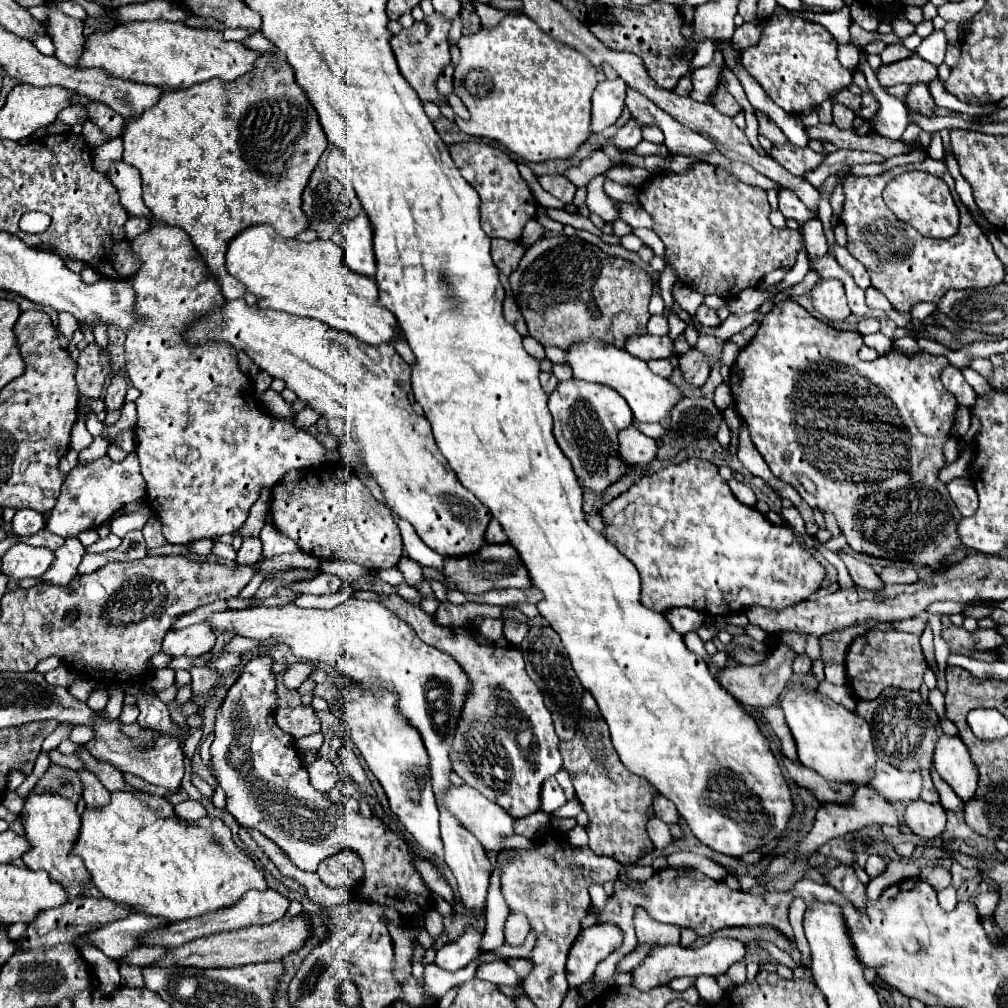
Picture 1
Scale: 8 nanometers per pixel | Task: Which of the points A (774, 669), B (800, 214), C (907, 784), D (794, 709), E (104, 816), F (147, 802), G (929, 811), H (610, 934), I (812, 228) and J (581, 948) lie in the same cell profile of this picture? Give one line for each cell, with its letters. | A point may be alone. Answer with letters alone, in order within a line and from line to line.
A
B
C
D
E F
G
H J
I

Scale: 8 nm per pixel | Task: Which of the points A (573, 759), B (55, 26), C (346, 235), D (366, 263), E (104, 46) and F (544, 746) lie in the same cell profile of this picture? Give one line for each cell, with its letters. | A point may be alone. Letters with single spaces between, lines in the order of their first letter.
A
B
C D
E
F

